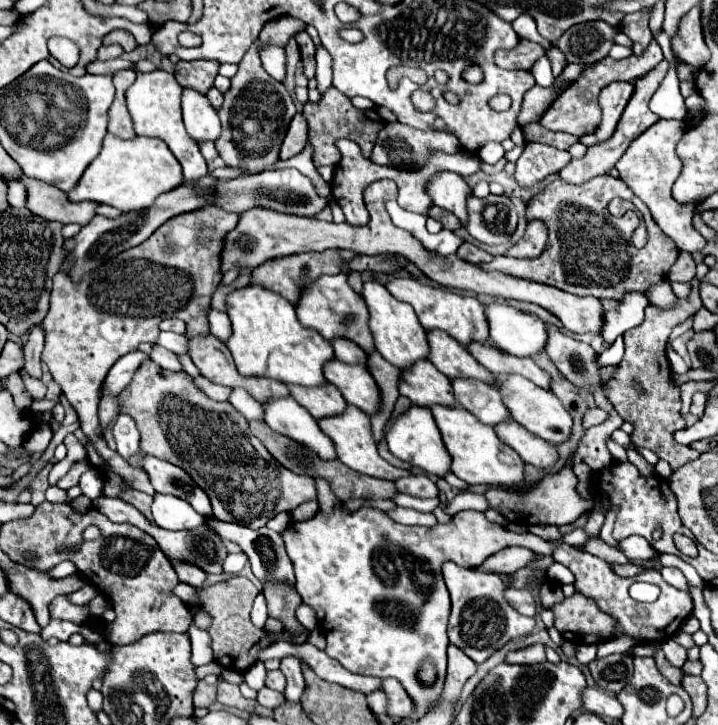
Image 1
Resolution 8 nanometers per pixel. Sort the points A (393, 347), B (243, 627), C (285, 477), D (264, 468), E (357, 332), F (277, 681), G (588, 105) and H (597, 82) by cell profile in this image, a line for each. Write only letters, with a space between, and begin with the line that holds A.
A
B
C D
E
F
G H

